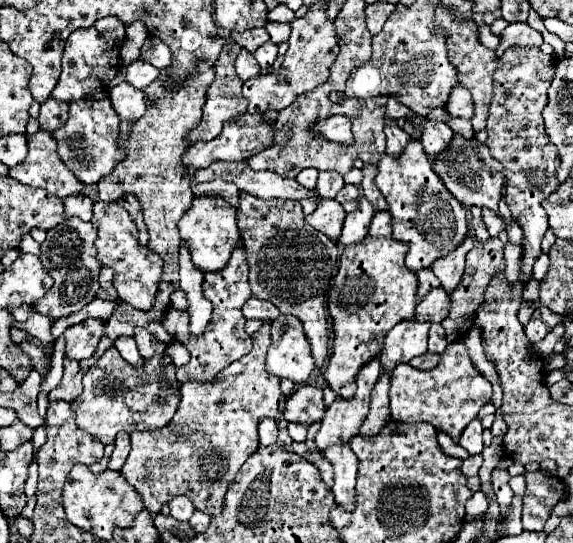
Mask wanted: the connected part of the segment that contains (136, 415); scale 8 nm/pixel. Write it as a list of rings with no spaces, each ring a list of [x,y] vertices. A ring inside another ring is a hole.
[[[112,346],[98,360],[98,364],[84,374],[84,392],[74,402],[70,402],[70,408],[76,414],[78,428],[94,434],[102,444],[110,444],[122,430],[152,432],[164,428],[168,422],[172,422],[178,404],[180,404],[178,390],[160,386],[158,382],[146,382],[136,374],[134,366],[120,358],[120,352]]]

